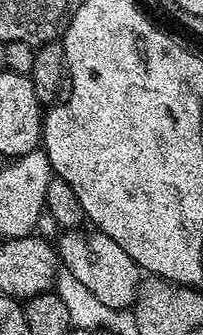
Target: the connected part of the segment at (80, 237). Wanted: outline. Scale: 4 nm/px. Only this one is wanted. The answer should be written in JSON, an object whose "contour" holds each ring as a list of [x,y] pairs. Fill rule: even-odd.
{"contour":[[[97,228],[68,230],[59,235],[56,249],[61,269],[72,272],[108,308],[122,312],[133,307],[138,295],[140,271],[132,256],[128,256],[112,236]]]}

